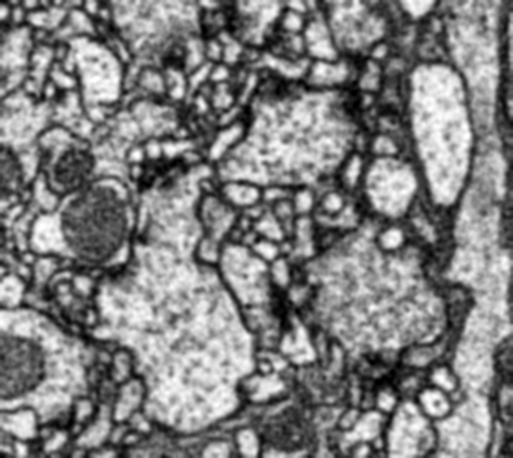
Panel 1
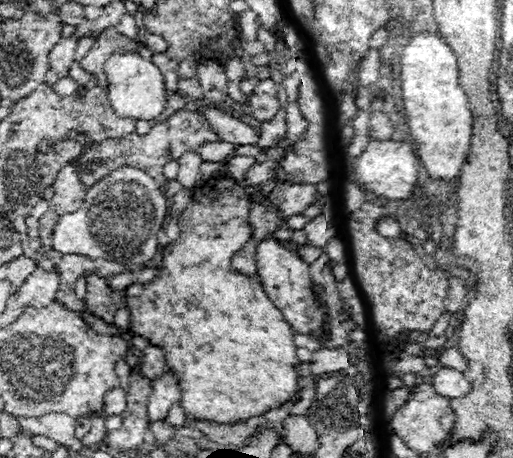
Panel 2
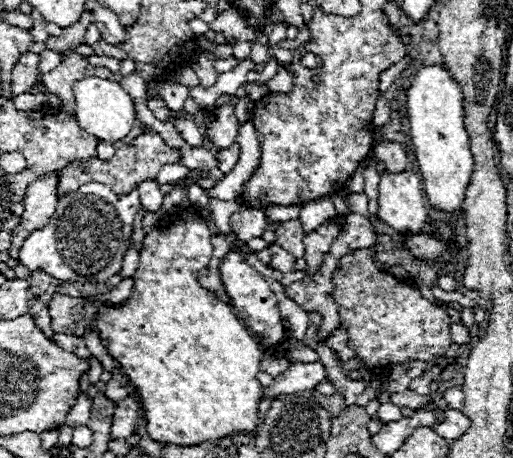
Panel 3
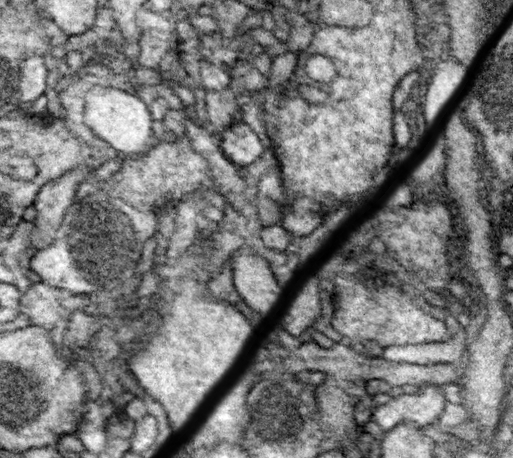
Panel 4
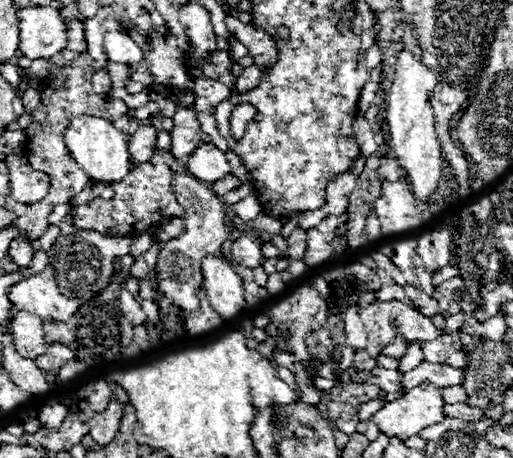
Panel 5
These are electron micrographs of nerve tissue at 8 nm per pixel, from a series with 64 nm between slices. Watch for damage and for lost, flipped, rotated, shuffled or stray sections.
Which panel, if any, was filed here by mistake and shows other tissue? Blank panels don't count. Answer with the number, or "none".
none

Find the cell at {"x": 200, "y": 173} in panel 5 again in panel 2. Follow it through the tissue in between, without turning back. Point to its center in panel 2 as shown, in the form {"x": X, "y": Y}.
{"x": 264, "y": 106}

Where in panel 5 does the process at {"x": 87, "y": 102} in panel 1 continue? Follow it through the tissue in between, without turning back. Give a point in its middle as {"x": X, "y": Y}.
{"x": 102, "y": 151}

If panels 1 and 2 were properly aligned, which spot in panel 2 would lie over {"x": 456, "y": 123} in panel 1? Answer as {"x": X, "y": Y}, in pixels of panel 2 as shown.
{"x": 454, "y": 103}

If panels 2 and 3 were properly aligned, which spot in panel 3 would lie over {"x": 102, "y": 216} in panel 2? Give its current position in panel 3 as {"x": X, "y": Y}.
{"x": 70, "y": 233}

